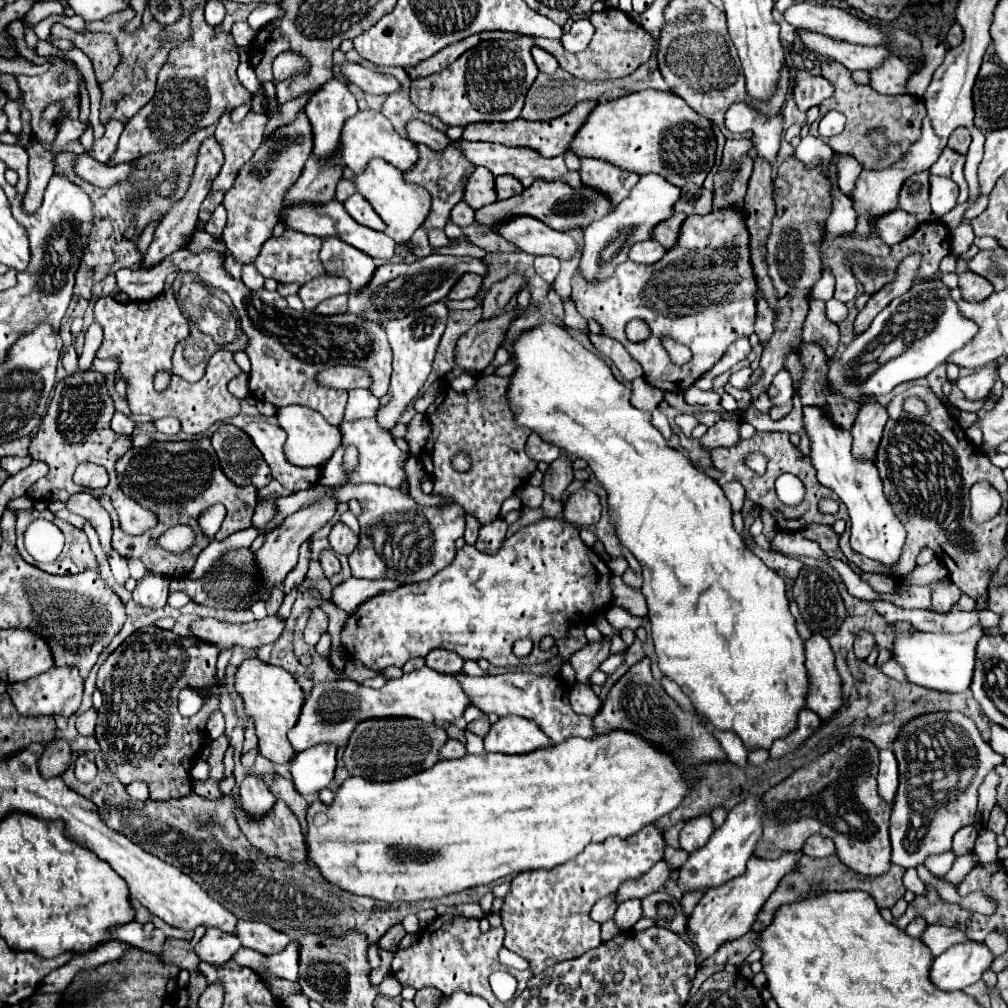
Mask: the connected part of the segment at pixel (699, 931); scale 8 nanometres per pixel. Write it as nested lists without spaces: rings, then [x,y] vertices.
[[[785,853],[775,861],[769,859],[759,859],[759,857],[751,857],[747,861],[747,871],[733,879],[727,881],[721,887],[709,889],[705,891],[705,895],[701,897],[701,901],[697,903],[695,911],[691,913],[689,921],[687,921],[687,935],[689,941],[697,947],[699,955],[697,955],[697,967],[703,965],[705,959],[709,959],[723,943],[727,941],[735,941],[739,937],[743,937],[747,931],[751,931],[751,925],[757,919],[757,913],[761,911],[765,899],[775,891],[779,879],[787,873],[793,871],[797,859],[803,853]]]

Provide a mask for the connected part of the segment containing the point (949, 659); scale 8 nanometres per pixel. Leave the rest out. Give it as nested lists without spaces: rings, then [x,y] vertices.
[[[973,625],[965,633],[899,633],[893,639],[893,659],[903,667],[907,681],[937,689],[945,693],[963,693],[971,685],[973,679],[973,665],[975,665],[975,645],[983,637],[983,627]]]

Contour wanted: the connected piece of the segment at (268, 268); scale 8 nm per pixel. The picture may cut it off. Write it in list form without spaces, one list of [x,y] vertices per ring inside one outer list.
[[[285,231],[281,237],[271,237],[263,243],[257,259],[255,259],[255,267],[259,269],[259,273],[263,277],[271,277],[277,283],[307,283],[319,275],[325,275],[325,267],[319,259],[319,251],[321,251],[321,239],[313,237],[313,235],[301,235],[295,231]]]

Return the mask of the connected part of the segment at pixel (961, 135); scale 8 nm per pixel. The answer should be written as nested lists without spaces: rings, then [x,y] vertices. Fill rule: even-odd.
[[[959,127],[957,131],[953,131],[953,135],[949,137],[949,147],[961,155],[967,153],[969,149],[969,143],[971,143],[971,135],[969,131],[965,131],[965,127]]]

